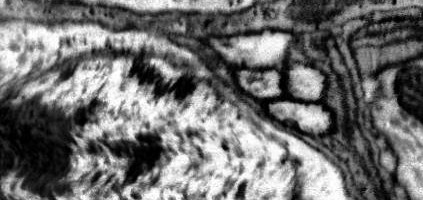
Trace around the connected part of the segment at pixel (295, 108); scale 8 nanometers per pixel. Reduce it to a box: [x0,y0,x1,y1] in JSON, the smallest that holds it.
[266,97,334,137]

